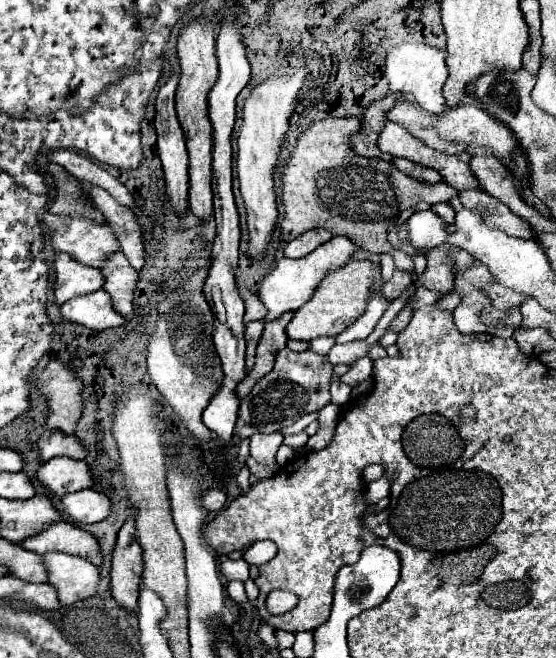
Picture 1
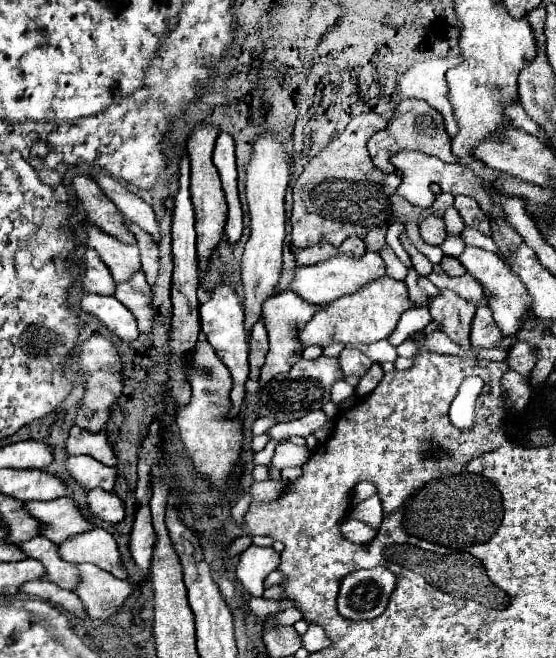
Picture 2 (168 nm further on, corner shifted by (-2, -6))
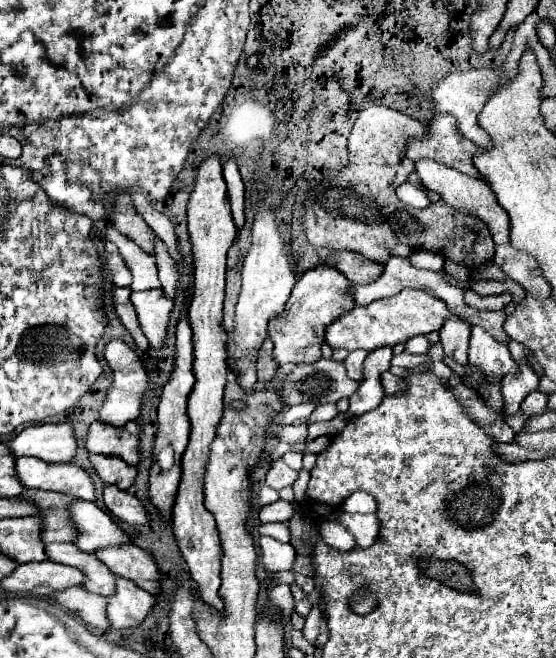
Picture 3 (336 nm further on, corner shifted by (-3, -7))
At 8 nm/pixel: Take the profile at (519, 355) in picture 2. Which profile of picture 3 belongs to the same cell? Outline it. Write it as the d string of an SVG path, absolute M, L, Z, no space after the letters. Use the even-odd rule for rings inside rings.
M518 363L518 371L508 373L502 379L504 413L516 413L522 399L534 389L538 389L538 375L526 363Z

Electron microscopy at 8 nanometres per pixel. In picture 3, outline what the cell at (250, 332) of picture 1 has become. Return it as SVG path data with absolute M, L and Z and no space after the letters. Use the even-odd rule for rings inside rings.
M266 337L258 353L258 383L268 383L270 379L274 379L276 371L278 371L278 365L272 359L272 339Z

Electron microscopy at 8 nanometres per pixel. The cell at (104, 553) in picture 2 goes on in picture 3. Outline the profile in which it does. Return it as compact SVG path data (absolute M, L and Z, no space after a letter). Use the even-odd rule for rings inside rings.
M132 543L110 545L94 551L94 557L102 561L114 575L134 581L138 587L156 595L160 591L160 573L152 555Z

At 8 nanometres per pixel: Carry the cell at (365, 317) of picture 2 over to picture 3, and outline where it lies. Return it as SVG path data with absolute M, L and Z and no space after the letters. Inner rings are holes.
M402 289L398 295L394 297L386 297L386 299L378 299L372 301L370 305L364 307L352 307L348 313L344 313L342 317L338 317L334 323L330 323L326 327L326 337L324 341L332 347L344 347L348 351L352 349L366 349L366 351L374 351L378 347L390 345L394 347L396 343L404 343L414 335L426 335L432 331L438 331L444 323L444 319L456 317L448 311L446 303L424 293L424 291L416 291L416 289Z

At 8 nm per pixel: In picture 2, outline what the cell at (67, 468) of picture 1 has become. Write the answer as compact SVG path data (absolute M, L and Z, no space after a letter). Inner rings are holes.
M69 456L67 458L67 470L71 472L73 480L79 482L85 490L103 488L109 492L115 486L117 470L97 462L91 456Z

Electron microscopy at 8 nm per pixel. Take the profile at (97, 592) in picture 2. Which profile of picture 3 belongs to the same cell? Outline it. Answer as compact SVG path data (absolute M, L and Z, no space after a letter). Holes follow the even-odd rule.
M116 577L116 591L108 597L106 615L112 629L134 627L144 621L152 609L154 597L124 577Z

